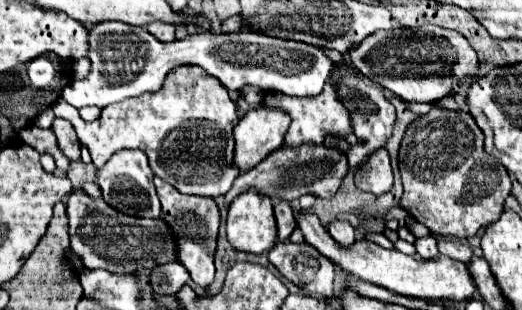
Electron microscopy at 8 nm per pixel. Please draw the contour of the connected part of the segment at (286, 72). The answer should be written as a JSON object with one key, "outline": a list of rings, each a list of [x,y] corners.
{"outline":[[[98,22],[88,30],[88,54],[90,60],[90,72],[84,80],[74,80],[70,84],[70,102],[74,108],[84,106],[98,106],[104,108],[108,104],[134,98],[146,92],[156,92],[162,88],[166,76],[178,68],[178,66],[200,66],[210,76],[218,78],[220,84],[228,92],[238,92],[244,84],[260,86],[268,92],[282,92],[288,96],[318,96],[330,76],[332,60],[324,56],[322,48],[310,46],[304,42],[294,40],[280,40],[264,34],[248,34],[248,32],[234,32],[234,34],[188,34],[184,40],[178,42],[158,42],[152,34],[148,34],[144,28],[130,26],[124,22]]]}

